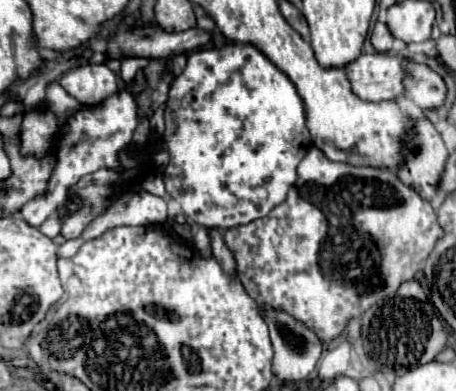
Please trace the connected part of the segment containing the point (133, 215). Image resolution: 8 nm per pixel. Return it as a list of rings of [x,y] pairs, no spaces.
[[[133,188],[125,192],[105,214],[95,218],[79,238],[67,240],[57,248],[59,258],[71,258],[79,246],[87,240],[99,238],[105,230],[115,226],[143,226],[143,224],[161,224],[167,222],[167,202],[159,196],[145,192],[143,188]]]

